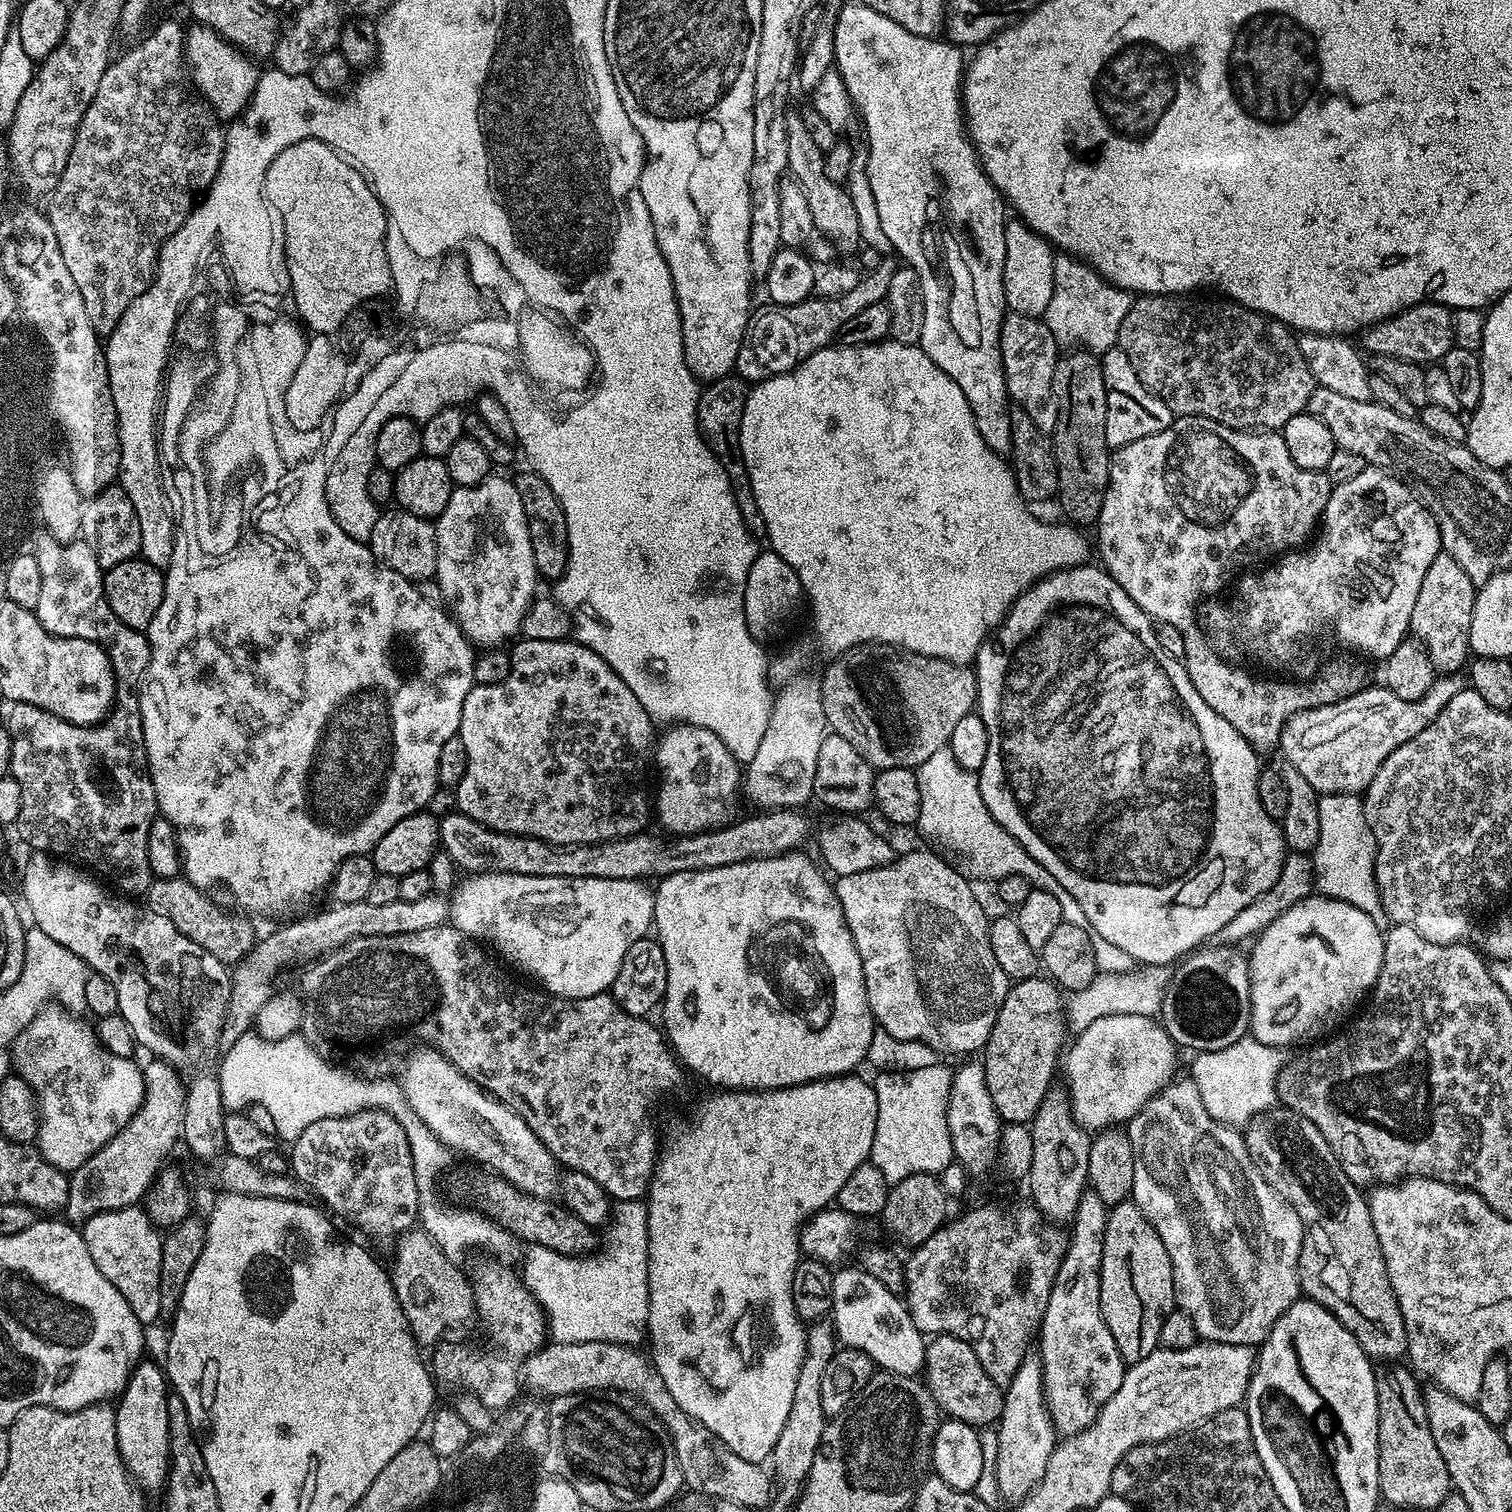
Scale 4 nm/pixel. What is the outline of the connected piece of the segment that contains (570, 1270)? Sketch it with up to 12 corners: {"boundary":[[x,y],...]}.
{"boundary":[[648,1210],[595,1254],[527,1249],[522,1279],[555,1343],[639,1345]]}

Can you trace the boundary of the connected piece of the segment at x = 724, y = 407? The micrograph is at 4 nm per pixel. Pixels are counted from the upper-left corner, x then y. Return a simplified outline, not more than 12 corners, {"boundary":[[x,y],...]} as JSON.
{"boundary":[[707,381],[696,421],[730,478],[748,533],[766,537],[740,456],[749,381]]}

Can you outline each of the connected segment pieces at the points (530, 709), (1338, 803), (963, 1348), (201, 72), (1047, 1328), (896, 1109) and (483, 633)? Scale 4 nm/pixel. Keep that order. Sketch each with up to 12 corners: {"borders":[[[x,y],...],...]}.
{"borders":[[[575,638],[476,684],[458,811],[547,844],[643,833],[658,732]],[[1321,795],[1319,895],[1384,916],[1364,802]],[[962,1338],[927,1341],[922,1380],[945,1417],[992,1426],[1004,1405]],[[213,28],[184,33],[187,71],[221,122],[244,113],[261,69]],[[1081,1195],[1038,1325],[1061,1437],[1092,1425],[1124,1359],[1100,1309],[1109,1211]],[[951,1067],[881,1072],[870,1162],[889,1186],[954,1162]],[[493,474],[453,487],[434,579],[477,649],[538,592],[526,510]]]}

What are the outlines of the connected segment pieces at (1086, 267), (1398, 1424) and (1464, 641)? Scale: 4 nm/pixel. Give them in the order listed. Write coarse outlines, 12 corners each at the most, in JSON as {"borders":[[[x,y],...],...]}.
{"borders":[[[1055,257],[1042,319],[1057,345],[1117,347],[1133,293]],[[1407,1367],[1376,1377],[1380,1494],[1434,1510],[1452,1479]],[[1440,551],[1410,632],[1437,673],[1469,663],[1478,586]]]}

